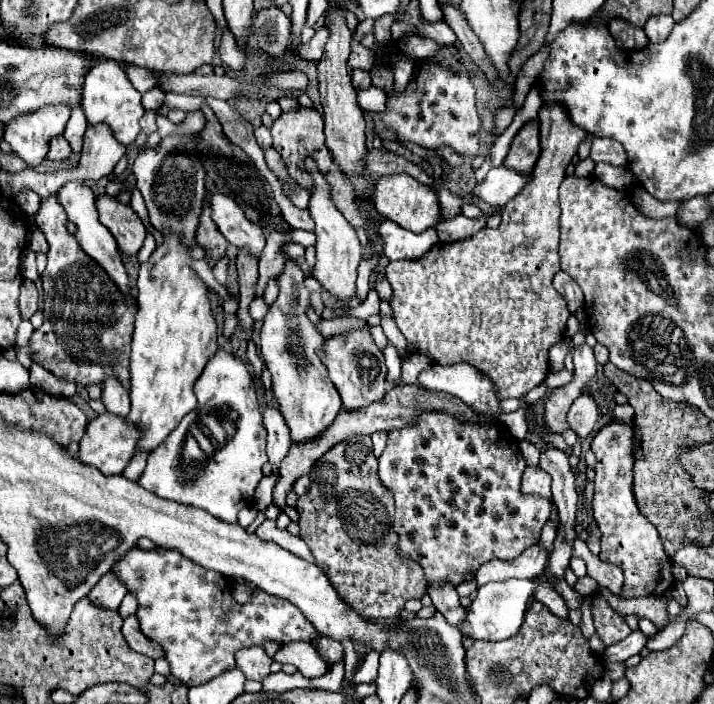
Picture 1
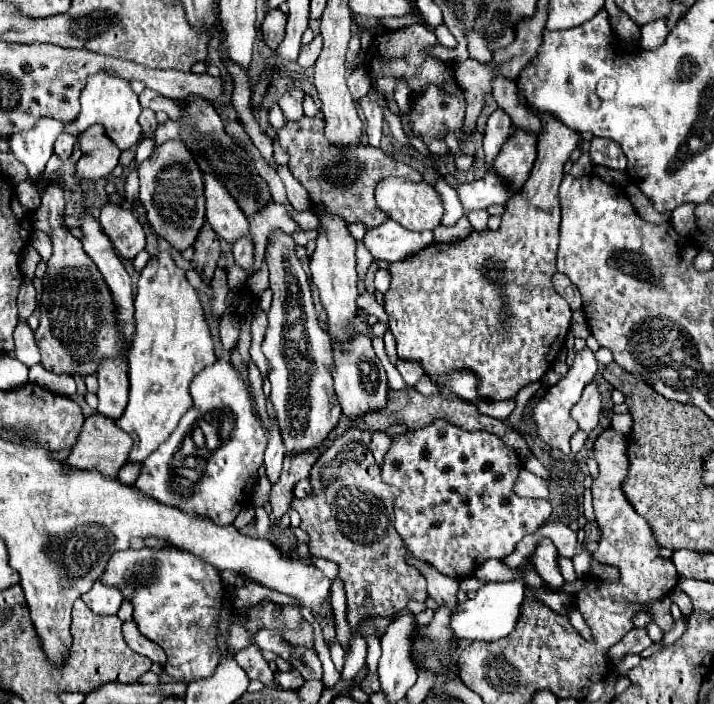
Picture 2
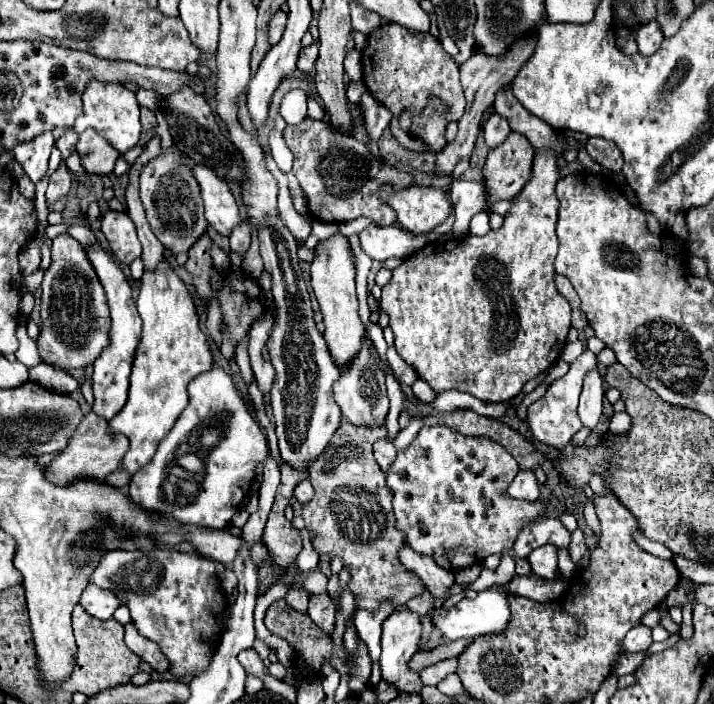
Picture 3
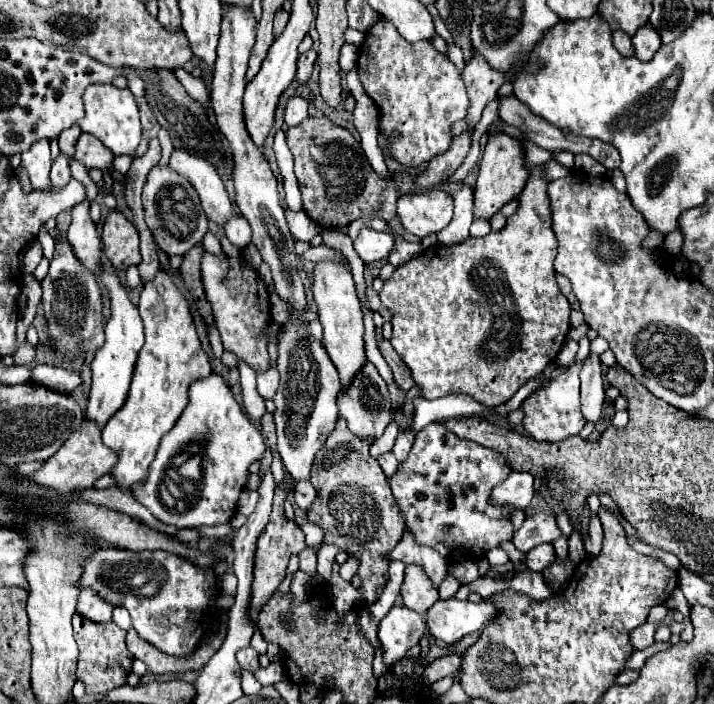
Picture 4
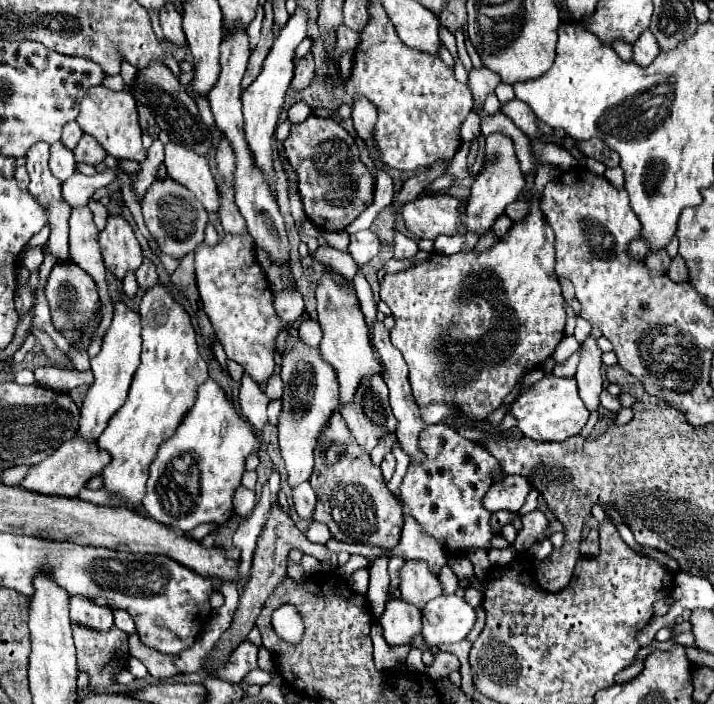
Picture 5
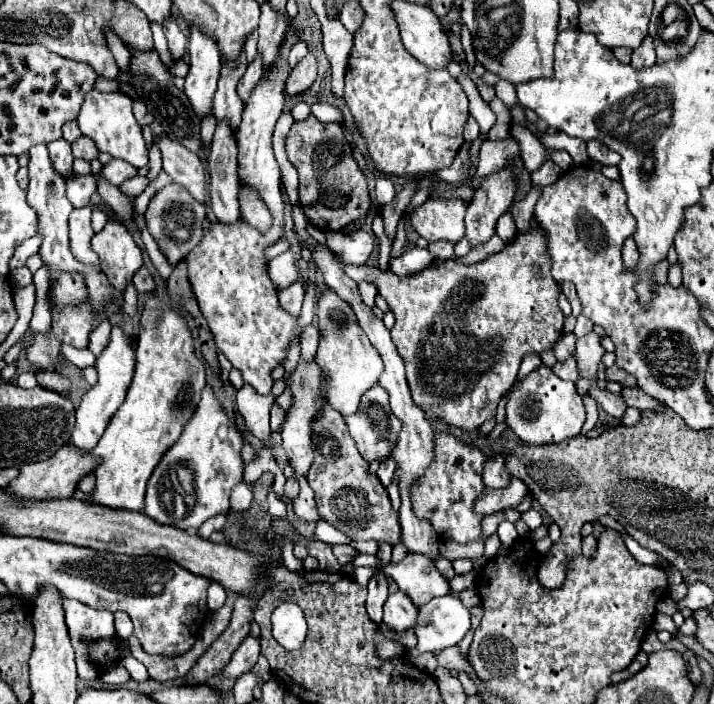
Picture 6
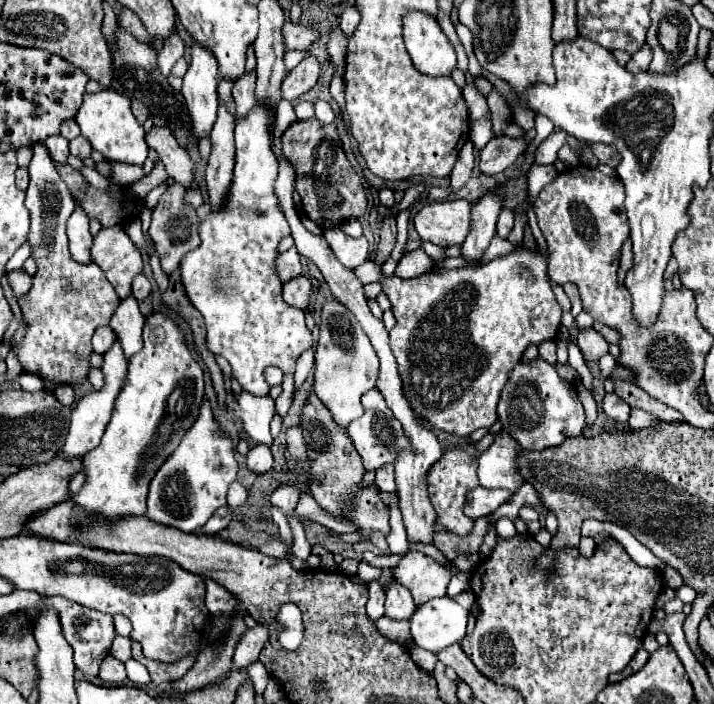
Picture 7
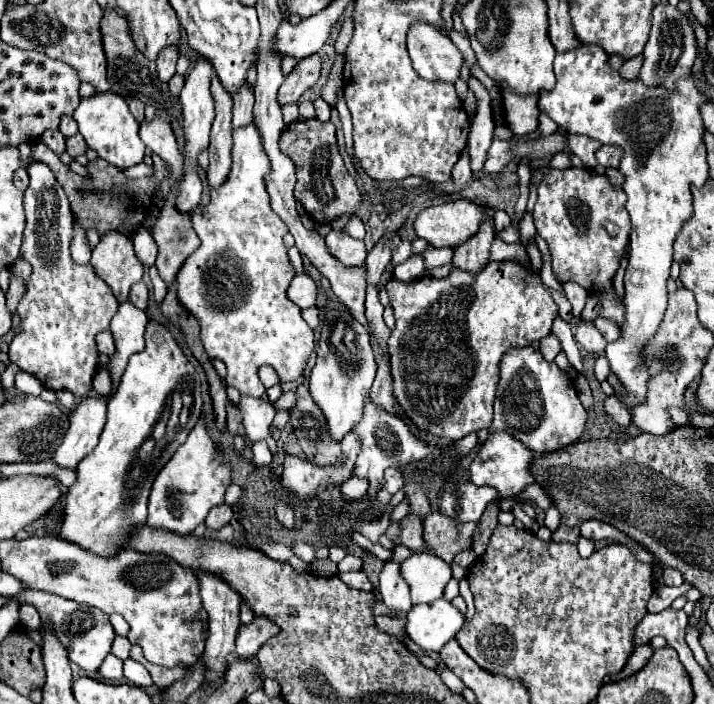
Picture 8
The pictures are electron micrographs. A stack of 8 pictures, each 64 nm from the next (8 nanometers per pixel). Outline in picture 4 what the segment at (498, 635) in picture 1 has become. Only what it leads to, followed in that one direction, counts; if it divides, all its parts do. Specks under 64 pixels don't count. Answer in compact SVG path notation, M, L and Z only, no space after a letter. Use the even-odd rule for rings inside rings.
M438 600L430 612L426 612L428 632L436 640L444 640L446 644L458 642L462 636L478 632L492 624L500 612L492 600L480 600L478 604L470 600Z

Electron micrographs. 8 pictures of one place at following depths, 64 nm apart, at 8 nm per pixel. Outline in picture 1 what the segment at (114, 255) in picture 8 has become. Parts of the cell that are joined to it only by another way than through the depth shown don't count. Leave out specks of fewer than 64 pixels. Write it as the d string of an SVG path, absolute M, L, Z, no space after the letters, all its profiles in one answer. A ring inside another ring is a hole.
M100 194L96 198L96 208L100 222L114 234L118 248L132 256L142 248L146 226L142 224L140 216L132 210L132 206L118 202L114 196Z

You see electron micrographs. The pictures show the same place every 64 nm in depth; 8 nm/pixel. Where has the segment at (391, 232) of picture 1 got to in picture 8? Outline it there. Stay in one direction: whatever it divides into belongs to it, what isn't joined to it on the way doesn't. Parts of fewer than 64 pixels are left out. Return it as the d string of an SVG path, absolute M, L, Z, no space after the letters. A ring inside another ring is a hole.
M332 228L330 234L326 234L326 244L330 254L344 266L358 266L366 260L368 250L364 246L364 240L354 240L342 230Z

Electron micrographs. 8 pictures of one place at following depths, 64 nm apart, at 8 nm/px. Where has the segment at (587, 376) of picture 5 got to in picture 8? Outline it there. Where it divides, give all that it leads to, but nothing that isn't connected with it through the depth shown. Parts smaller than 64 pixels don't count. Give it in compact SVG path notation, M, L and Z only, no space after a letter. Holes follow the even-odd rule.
M578 320L578 326L574 330L574 338L590 354L604 354L606 344L608 344L604 340L604 336L594 328L594 324L592 322L584 322L584 320Z

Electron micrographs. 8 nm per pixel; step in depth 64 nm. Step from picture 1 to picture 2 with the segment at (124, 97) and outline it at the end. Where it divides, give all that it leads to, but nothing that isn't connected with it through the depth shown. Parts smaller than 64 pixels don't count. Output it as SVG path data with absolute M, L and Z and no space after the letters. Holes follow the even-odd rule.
M106 70L96 72L94 76L90 76L86 80L80 102L82 102L82 110L80 110L76 122L66 126L66 133L81 134L82 130L86 130L92 124L102 124L106 128L106 134L114 140L114 144L120 150L128 150L134 144L138 144L140 134L142 134L142 128L138 124L138 116L142 112L142 106L138 102L138 94L130 88L128 80L122 80L120 76L114 76L112 72L106 72Z

